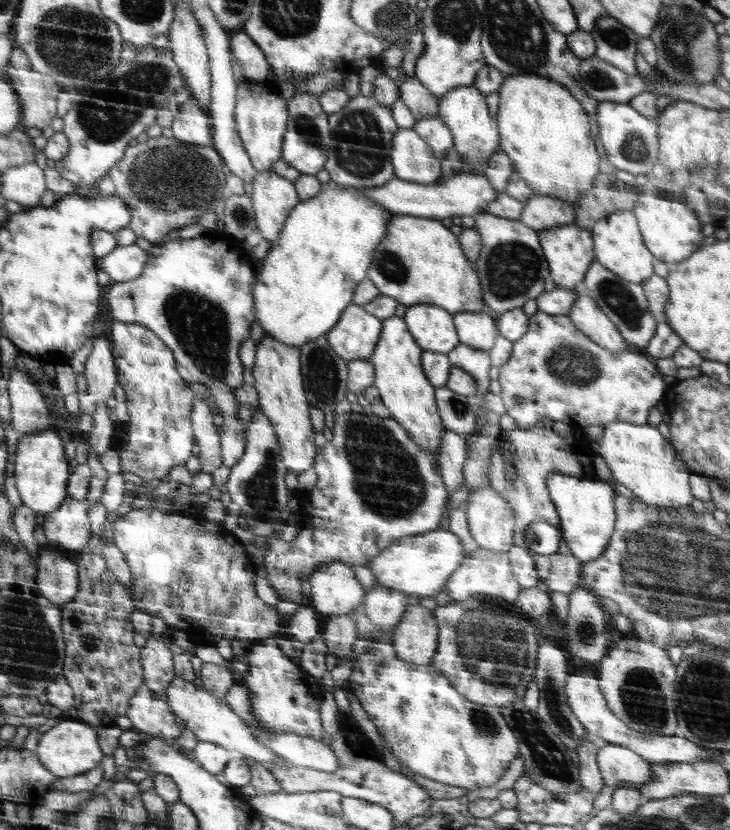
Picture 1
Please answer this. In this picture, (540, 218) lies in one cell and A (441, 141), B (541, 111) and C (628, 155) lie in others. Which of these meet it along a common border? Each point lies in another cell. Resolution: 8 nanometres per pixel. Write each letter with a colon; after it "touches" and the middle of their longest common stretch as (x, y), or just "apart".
A: apart
B: touches (555, 197)
C: apart

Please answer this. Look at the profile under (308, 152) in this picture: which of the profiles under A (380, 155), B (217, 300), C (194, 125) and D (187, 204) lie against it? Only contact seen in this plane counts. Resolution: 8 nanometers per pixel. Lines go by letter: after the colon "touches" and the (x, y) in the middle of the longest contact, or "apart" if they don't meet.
A: touches (328, 143)
B: apart
C: apart
D: apart

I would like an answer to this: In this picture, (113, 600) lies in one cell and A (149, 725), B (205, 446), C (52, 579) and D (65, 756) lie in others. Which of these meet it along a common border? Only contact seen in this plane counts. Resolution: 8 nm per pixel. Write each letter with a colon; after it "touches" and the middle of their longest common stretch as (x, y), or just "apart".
A: touches (131, 697)
B: apart
C: touches (74, 598)
D: touches (85, 721)

